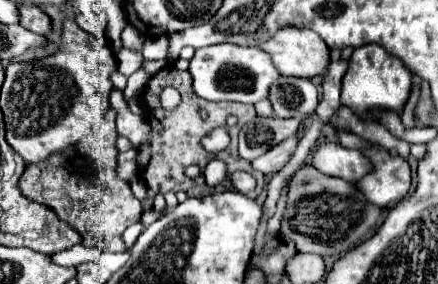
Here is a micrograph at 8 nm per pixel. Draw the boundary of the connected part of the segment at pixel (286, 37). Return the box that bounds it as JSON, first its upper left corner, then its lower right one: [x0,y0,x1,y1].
[261,26,331,80]

